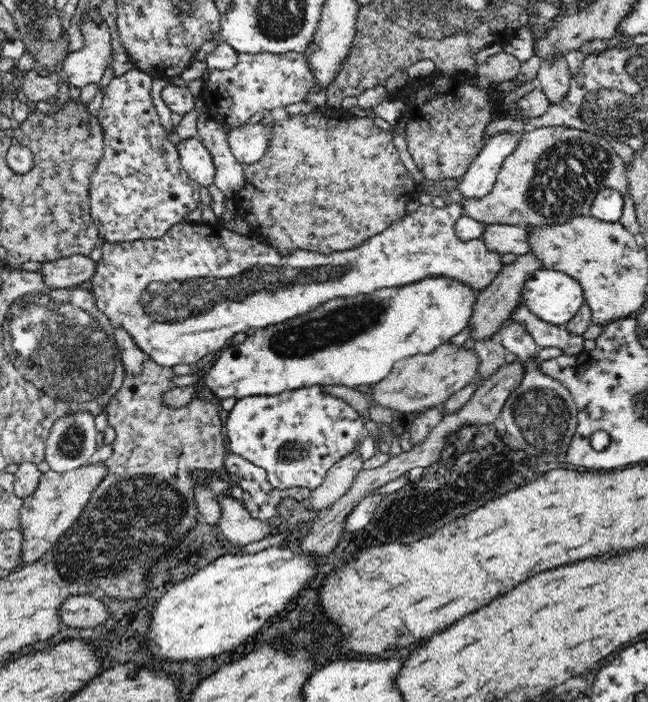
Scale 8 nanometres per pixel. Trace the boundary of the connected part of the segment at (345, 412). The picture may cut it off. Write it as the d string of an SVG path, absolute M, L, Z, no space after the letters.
M322 385L293 389L275 395L248 396L238 400L228 414L225 437L232 453L266 470L266 479L280 490L304 487L312 490L322 484L325 474L341 458L348 456L369 436L362 417L350 404L323 390Z

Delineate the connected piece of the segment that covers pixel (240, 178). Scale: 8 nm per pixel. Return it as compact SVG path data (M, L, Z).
M202 113L197 120L197 137L207 146L212 155L216 174L214 183L227 198L233 197L245 185L244 165L237 162L232 154L228 134L210 119L210 115Z

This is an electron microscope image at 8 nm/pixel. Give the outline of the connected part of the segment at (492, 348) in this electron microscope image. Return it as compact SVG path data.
M497 337L476 341L473 353L478 359L479 366L472 383L480 387L484 382L488 382L505 365L504 356L507 352L508 350Z

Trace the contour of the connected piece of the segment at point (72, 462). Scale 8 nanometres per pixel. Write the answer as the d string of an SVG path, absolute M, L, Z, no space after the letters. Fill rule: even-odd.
M82 411L59 418L45 446L45 460L52 471L68 472L83 467L96 452L94 415Z

